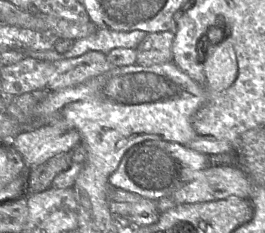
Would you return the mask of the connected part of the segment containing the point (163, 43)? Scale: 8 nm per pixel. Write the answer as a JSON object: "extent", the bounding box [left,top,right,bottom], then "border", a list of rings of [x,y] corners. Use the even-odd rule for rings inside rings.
{"extent":[135,30,174,66],"border":[[[173,30],[147,34],[135,48],[137,53],[136,64],[152,66],[172,61],[174,38]]]}

